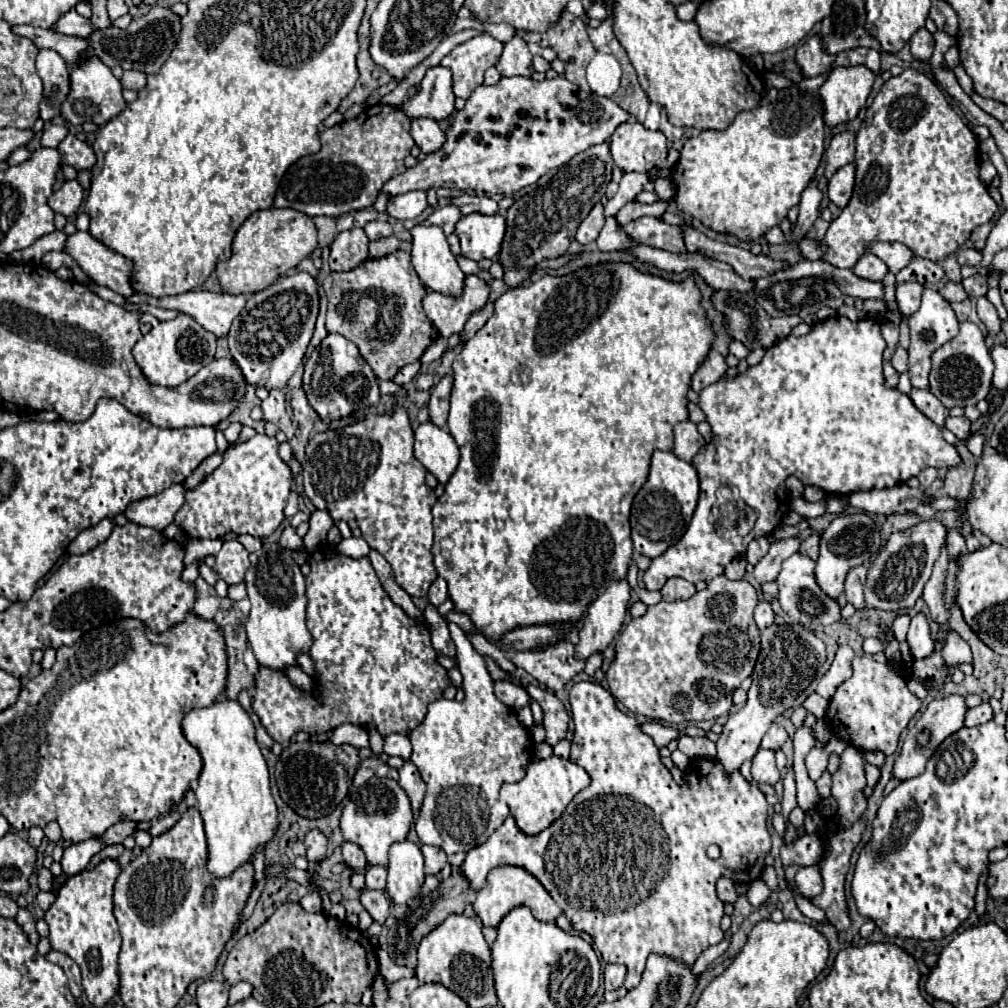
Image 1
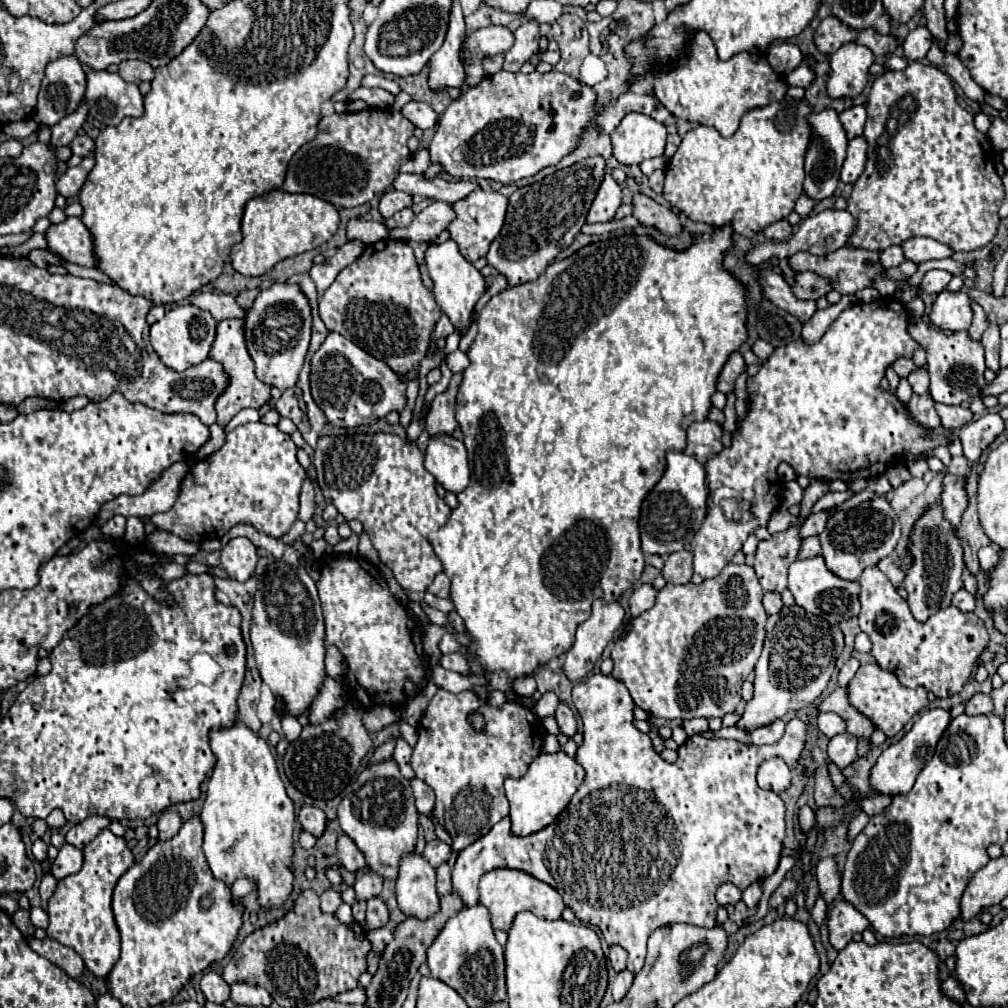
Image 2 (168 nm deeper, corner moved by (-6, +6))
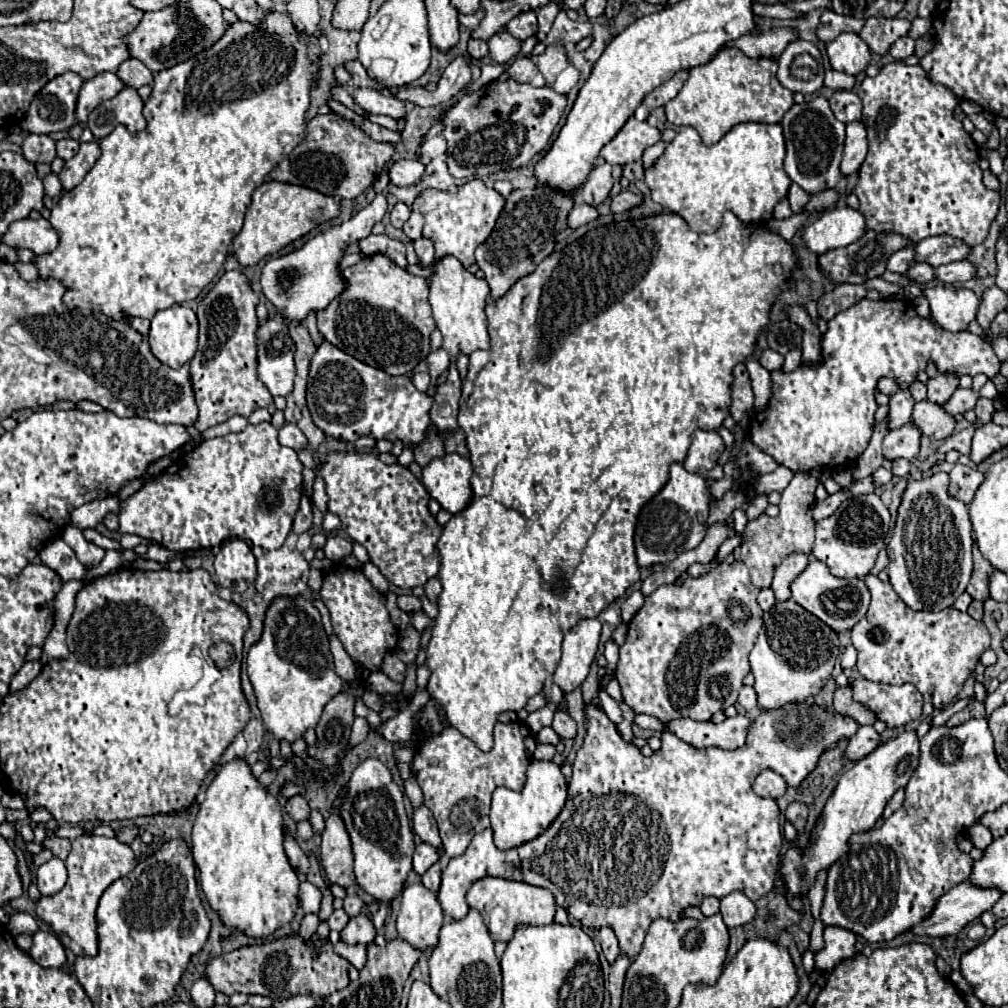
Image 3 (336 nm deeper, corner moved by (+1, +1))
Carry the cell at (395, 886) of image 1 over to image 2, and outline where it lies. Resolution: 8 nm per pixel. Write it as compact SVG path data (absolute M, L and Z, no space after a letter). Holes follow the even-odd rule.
M415 852L401 860L397 878L397 902L405 916L413 916L417 920L427 920L439 912L435 868Z

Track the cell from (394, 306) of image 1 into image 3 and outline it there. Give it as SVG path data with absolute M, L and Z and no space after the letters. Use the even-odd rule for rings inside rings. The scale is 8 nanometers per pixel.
M368 255L356 265L342 271L346 289L330 301L330 305L318 311L318 331L326 341L342 349L344 353L386 371L388 375L404 375L424 361L430 353L430 333L436 329L432 311L428 305L428 281L424 277L410 275L400 269L388 255Z

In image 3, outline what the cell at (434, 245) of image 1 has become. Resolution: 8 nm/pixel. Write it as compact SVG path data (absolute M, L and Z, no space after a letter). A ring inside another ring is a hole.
M405 242L406 257L410 263L420 265L424 269L430 269L430 307L432 307L432 315L434 321L444 337L444 349L456 357L458 353L466 353L470 355L472 351L478 349L488 349L490 341L488 341L488 329L486 329L486 315L484 315L484 307L488 301L488 293L490 287L484 279L474 277L472 273L468 273L462 263L458 259L454 259L452 255L442 257L440 261L434 261L430 265L420 263L412 242Z

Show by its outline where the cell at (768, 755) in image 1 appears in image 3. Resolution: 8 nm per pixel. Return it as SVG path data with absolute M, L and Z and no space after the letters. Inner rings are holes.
M770 769L762 771L762 773L756 777L754 785L752 785L752 789L754 789L756 795L760 795L760 797L770 797L770 799L782 797L784 791L786 791L786 787L788 787L788 785L786 785L784 777L778 775L778 773L774 773L774 771L770 771Z

